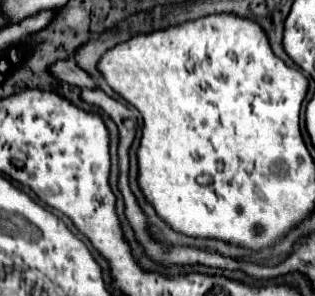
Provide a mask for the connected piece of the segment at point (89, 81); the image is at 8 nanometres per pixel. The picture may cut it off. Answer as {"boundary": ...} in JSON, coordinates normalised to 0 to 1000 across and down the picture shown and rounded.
{"boundary":[[[187,203],[162,223],[162,243],[168,257],[181,257],[187,270],[213,284],[238,284],[251,297],[289,297],[289,304],[308,297],[302,270],[270,236],[257,236],[238,203]]]}

